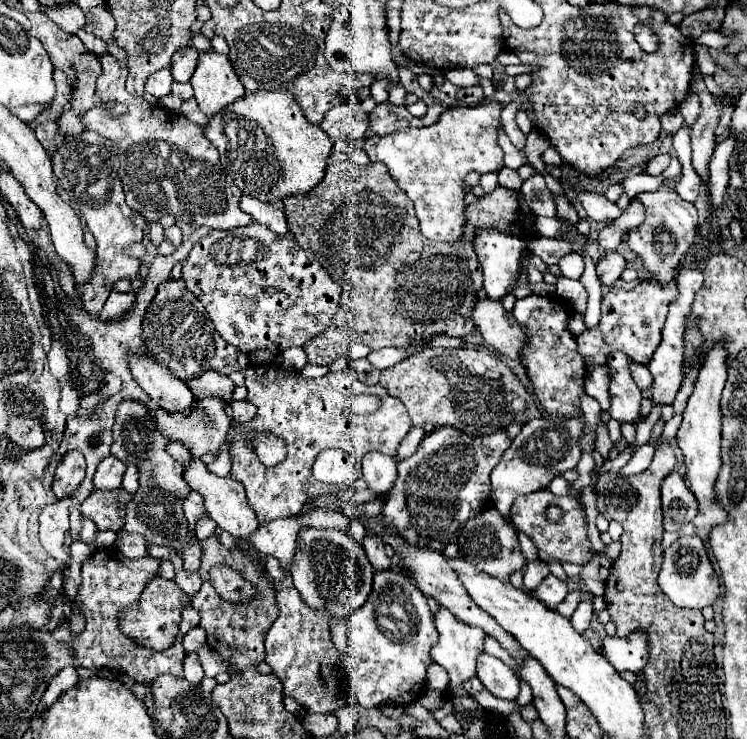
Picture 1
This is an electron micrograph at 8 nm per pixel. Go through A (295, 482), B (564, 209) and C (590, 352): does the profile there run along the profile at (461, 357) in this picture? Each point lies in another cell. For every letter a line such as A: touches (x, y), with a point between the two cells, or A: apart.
A: touches (398, 399)
B: apart
C: apart

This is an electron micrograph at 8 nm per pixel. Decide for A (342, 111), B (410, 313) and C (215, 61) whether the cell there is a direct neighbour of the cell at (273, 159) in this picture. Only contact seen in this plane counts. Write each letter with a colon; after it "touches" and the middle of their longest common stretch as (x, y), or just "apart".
A: touches (326, 133)
B: touches (307, 191)
C: touches (229, 105)

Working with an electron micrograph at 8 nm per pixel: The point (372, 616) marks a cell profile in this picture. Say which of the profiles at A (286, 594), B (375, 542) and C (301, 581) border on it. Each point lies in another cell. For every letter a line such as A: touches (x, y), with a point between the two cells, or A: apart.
A: touches (342, 674)
B: touches (384, 569)
C: touches (366, 598)

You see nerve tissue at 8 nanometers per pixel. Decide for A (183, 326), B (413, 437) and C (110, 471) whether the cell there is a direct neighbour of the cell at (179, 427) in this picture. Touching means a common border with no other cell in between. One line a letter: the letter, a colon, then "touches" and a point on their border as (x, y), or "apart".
A: touches (214, 396)
B: apart
C: apart

